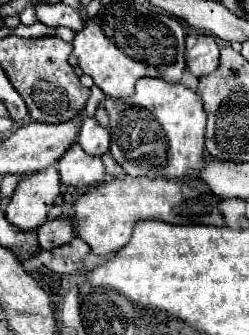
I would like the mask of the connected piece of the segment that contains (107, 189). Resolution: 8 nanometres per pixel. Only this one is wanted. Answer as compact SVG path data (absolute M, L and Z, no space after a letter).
M124 175L122 179L112 179L110 183L102 183L98 187L92 187L90 191L86 191L76 203L74 203L74 229L76 229L76 237L80 237L82 241L86 241L92 249L94 255L110 255L116 253L118 249L122 249L130 237L132 237L132 225L136 221L144 221L144 219L158 219L170 225L216 225L222 227L222 213L218 209L220 199L212 193L202 193L198 189L192 189L180 181L168 181L168 179L146 179L146 177L136 177L132 179L130 175Z

